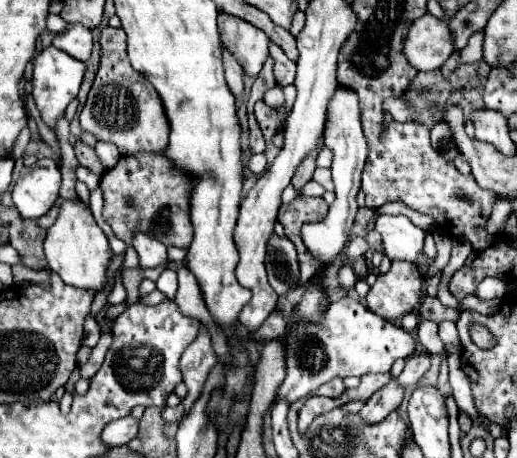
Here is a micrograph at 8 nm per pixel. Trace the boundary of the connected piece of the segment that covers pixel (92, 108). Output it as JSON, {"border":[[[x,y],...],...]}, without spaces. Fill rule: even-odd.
{"border":[[[105,27],[101,31],[101,65],[79,117],[83,131],[95,135],[97,141],[117,145],[119,153],[125,157],[141,151],[163,155],[169,143],[169,121],[153,85],[131,67],[123,29]]]}

